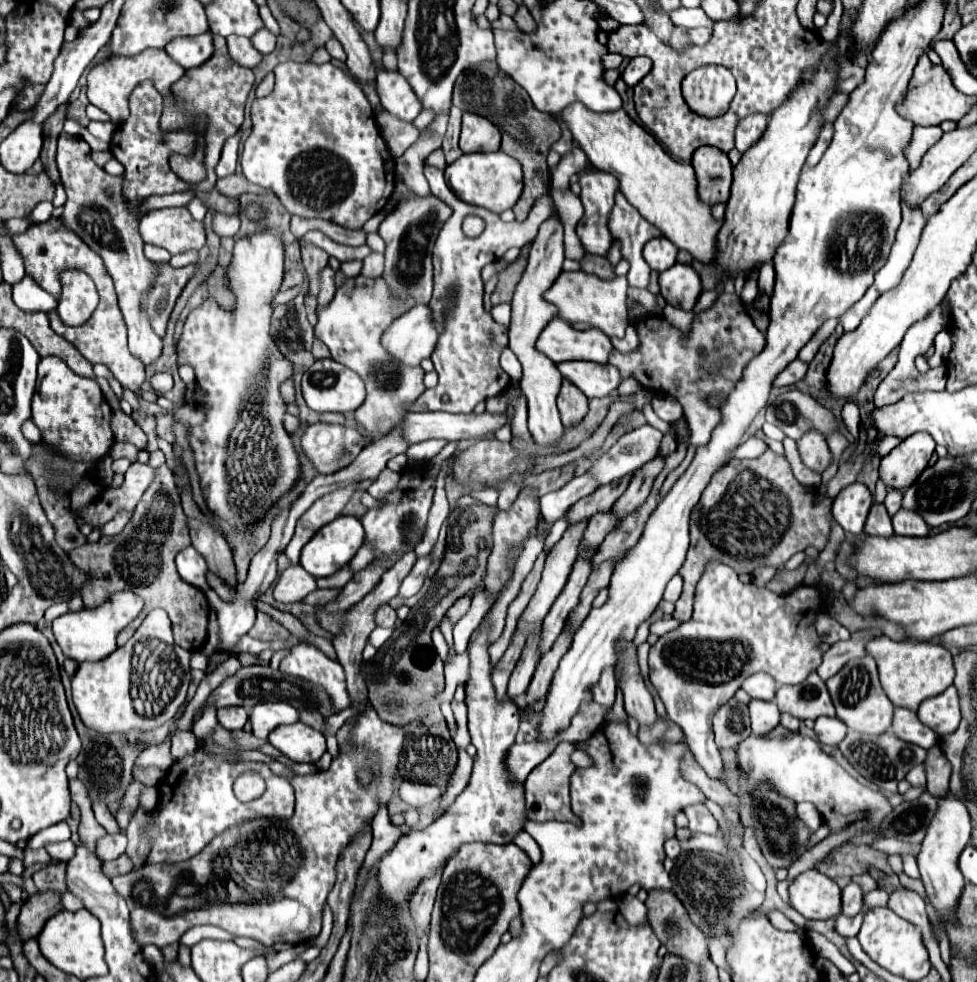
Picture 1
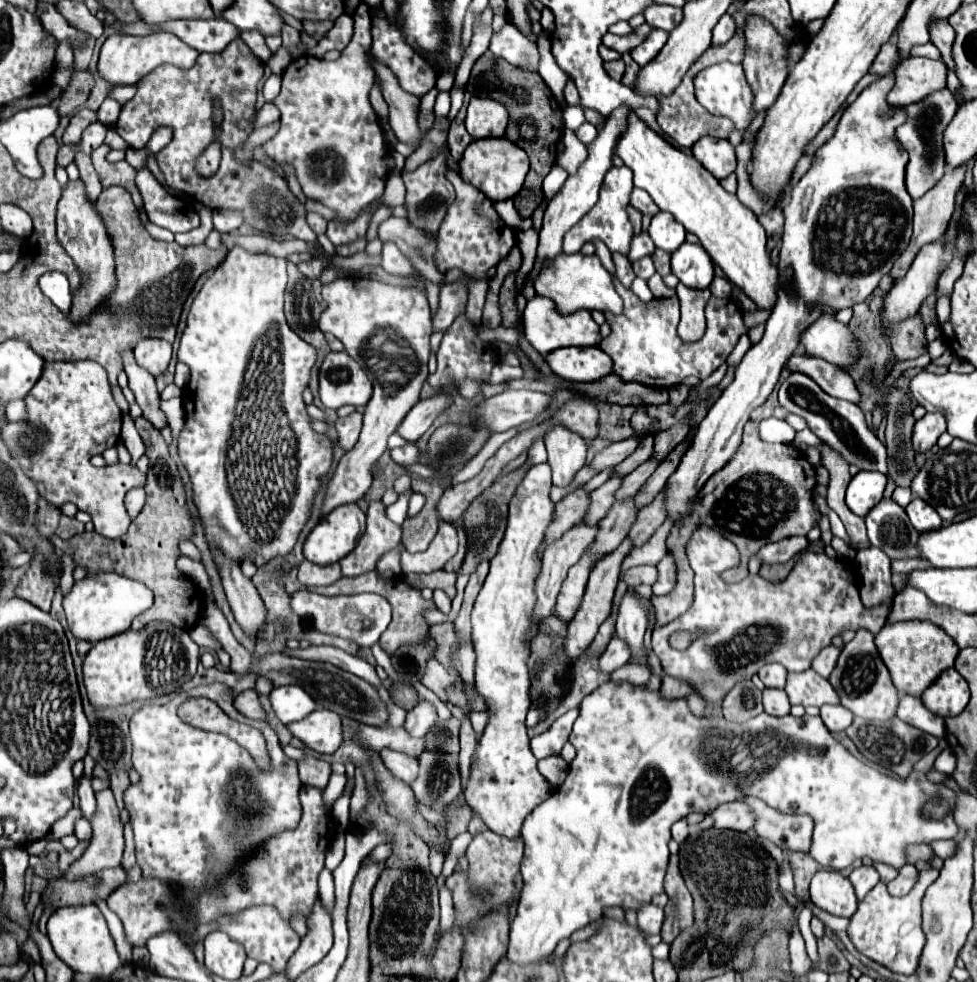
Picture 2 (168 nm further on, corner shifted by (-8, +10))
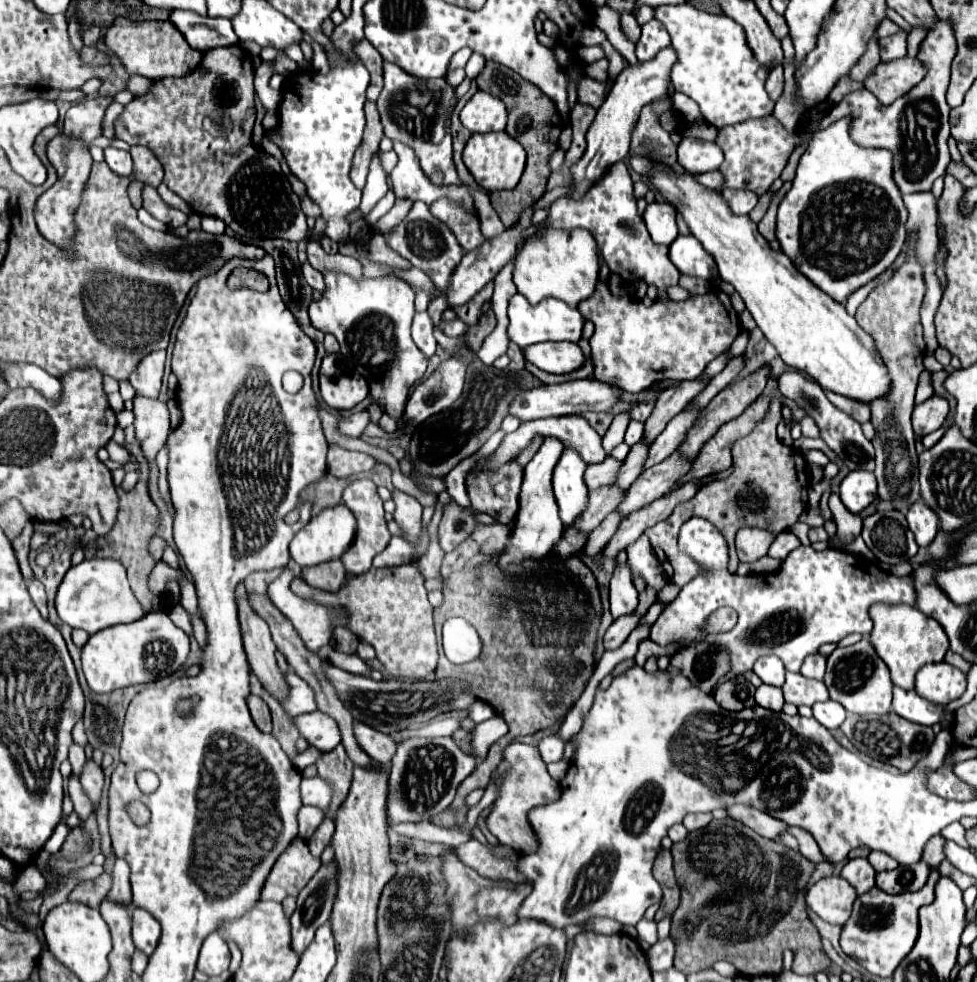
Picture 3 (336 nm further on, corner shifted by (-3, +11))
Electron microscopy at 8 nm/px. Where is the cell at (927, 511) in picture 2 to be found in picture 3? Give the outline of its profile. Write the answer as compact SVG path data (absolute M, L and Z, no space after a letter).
M920 500L916 502L916 506L910 506L906 518L910 530L916 536L918 546L928 546L938 532L938 516Z

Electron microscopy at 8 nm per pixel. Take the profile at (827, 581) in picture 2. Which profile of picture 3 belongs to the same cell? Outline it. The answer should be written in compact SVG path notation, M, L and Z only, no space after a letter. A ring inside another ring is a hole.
M690 518L682 524L678 548L700 566L700 572L650 626L648 638L664 648L672 642L680 642L680 648L684 648L688 642L696 640L720 644L730 654L730 670L734 676L750 672L754 662L768 654L778 656L786 670L798 672L802 660L818 652L822 644L836 644L852 632L870 634L872 620L868 610L872 604L912 606L916 600L910 576L896 578L880 570L874 562L836 548L816 552L810 546L798 546L788 554L778 572L750 576L730 574L726 568L728 542L720 530L704 518ZM720 606L730 606L738 612L736 626L724 634L700 632L706 618Z

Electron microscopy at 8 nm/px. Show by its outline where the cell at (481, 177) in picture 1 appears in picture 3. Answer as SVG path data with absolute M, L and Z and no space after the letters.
M488 132L488 134L472 134L470 136L470 140L466 142L462 160L464 160L466 168L470 170L470 174L474 176L476 184L480 188L484 188L486 192L512 190L522 176L524 162L526 162L526 152L506 132Z

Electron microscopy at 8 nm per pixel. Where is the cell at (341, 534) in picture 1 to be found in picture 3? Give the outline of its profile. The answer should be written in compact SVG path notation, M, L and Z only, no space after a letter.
M338 504L338 506L332 506L332 508L324 508L318 516L314 516L294 536L294 540L290 542L290 556L300 566L316 566L316 564L328 562L328 560L336 560L352 544L354 532L356 532L356 518L344 504Z

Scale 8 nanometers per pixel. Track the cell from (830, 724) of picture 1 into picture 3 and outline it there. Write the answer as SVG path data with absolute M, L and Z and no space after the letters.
M820 702L820 704L814 704L812 706L812 712L814 712L814 718L826 726L828 730L834 730L834 728L840 728L842 722L846 720L846 710L838 704L838 702Z

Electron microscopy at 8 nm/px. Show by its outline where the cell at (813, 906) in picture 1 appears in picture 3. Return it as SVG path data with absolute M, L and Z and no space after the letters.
M840 876L820 878L808 892L806 904L826 922L842 926L856 900L854 888Z

